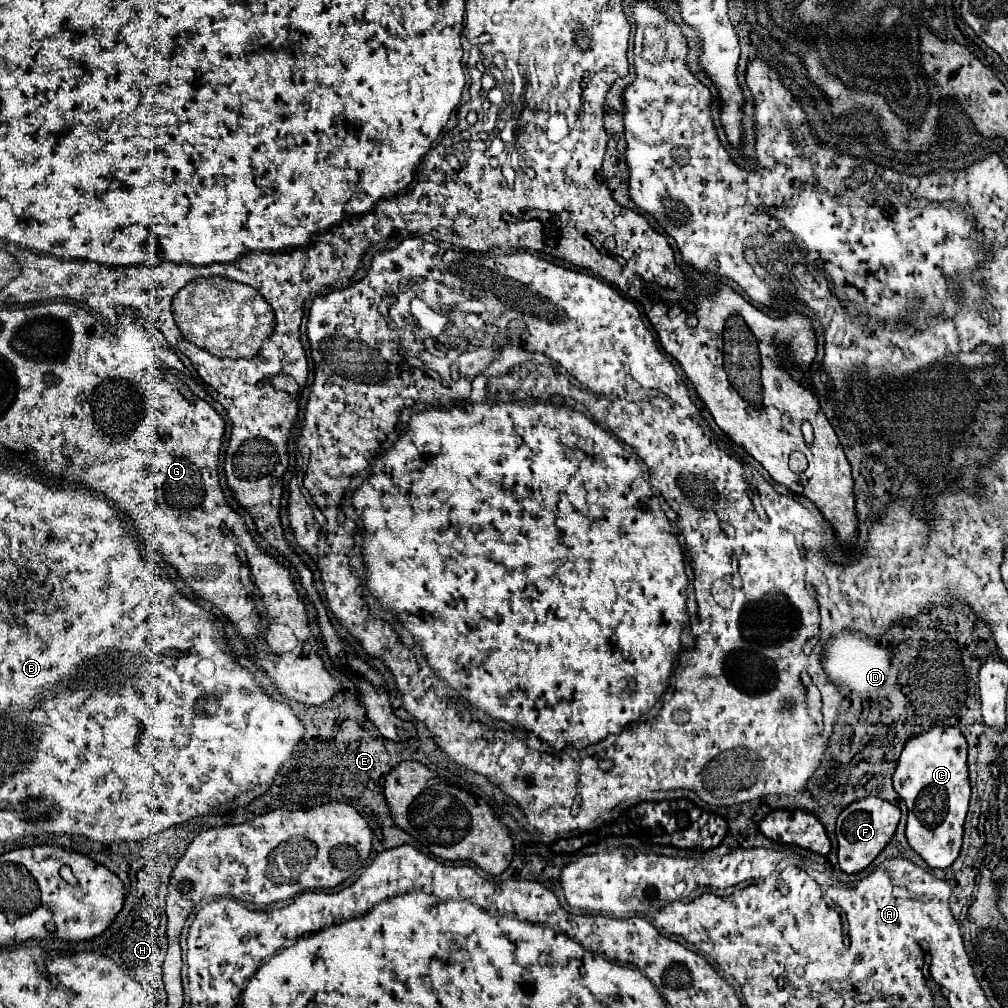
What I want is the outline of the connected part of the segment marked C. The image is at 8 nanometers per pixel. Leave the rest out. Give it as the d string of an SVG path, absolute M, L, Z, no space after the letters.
M932 726L912 736L898 758L894 790L908 806L906 838L930 868L948 868L962 846L964 818L970 800L966 756L966 740L958 728Z

